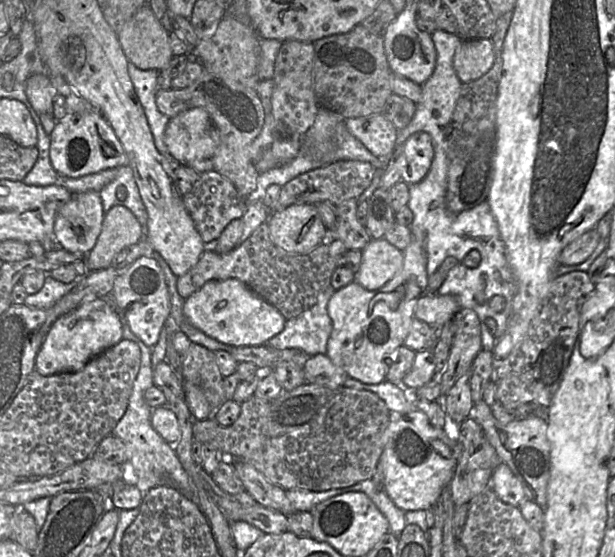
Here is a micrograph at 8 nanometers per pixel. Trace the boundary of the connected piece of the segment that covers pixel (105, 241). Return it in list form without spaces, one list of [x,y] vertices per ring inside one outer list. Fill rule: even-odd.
[[[123,205],[113,206],[104,216],[95,247],[86,255],[87,271],[113,265],[116,255],[144,238],[144,229],[135,214]]]

